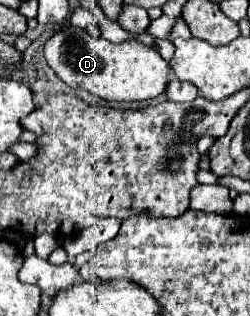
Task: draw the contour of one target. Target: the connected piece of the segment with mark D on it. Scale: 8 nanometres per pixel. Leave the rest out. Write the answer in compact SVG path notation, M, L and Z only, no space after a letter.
M70 23L60 27L46 41L44 57L48 67L52 67L64 83L74 89L88 89L106 101L144 101L158 97L172 79L170 65L154 47L136 43L136 39L122 43L110 43L104 37L94 39L86 29L74 27Z

